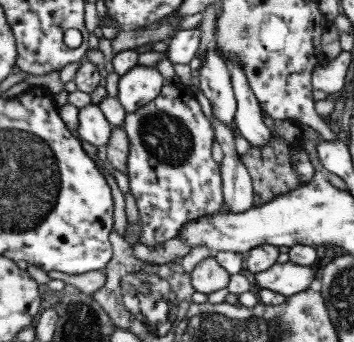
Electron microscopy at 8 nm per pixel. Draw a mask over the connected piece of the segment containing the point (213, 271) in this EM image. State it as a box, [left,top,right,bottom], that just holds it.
[189,257,229,295]

